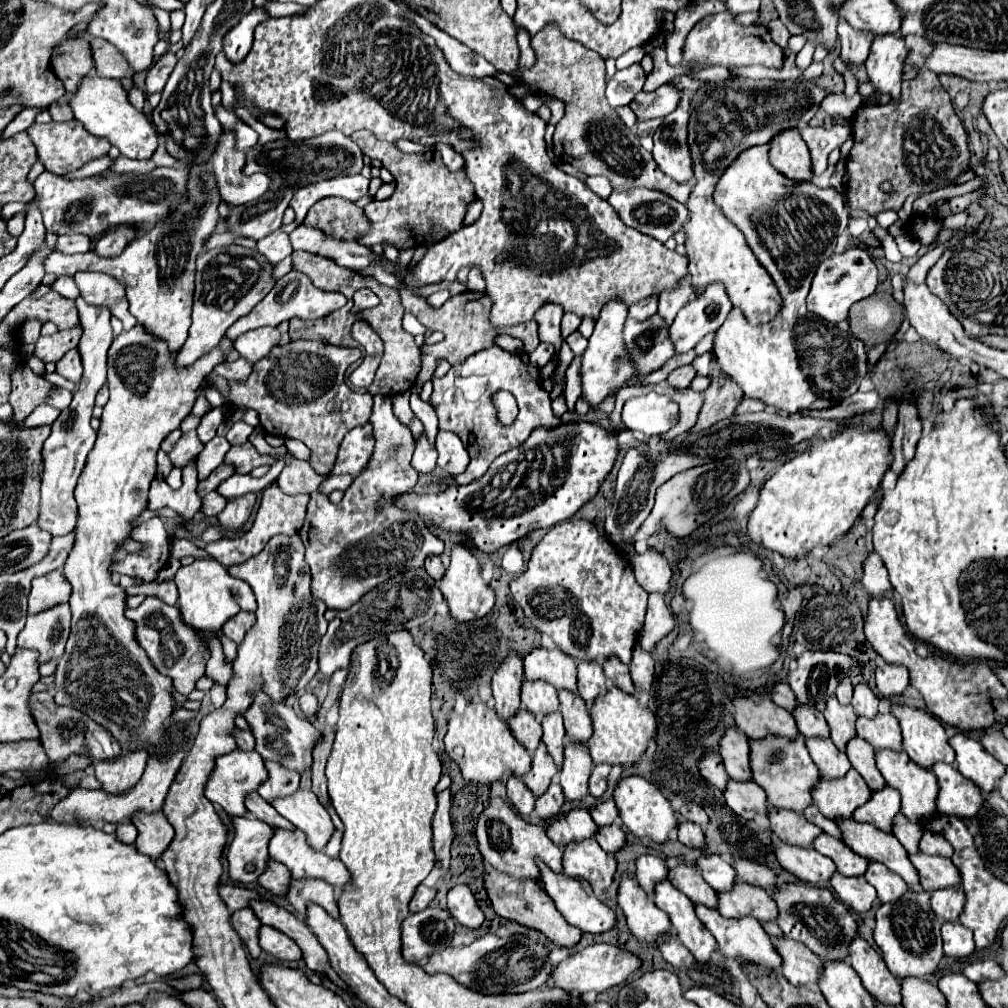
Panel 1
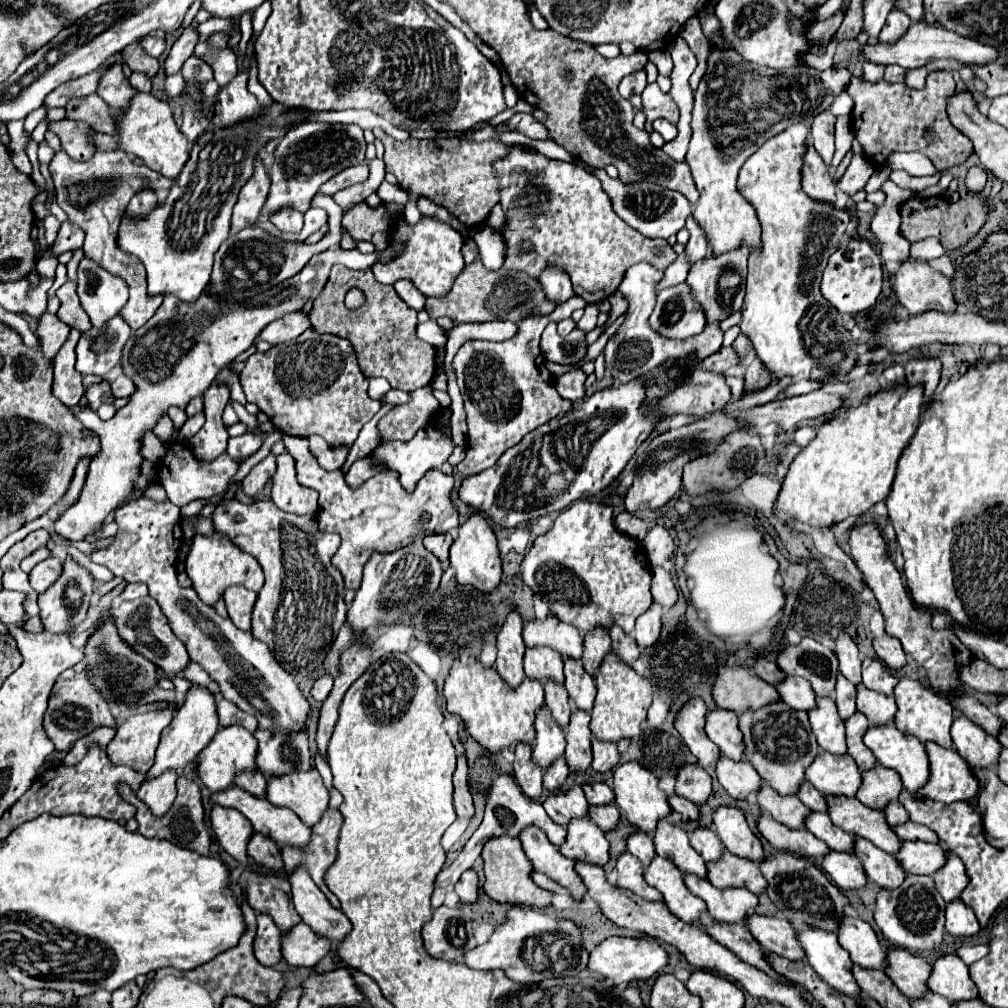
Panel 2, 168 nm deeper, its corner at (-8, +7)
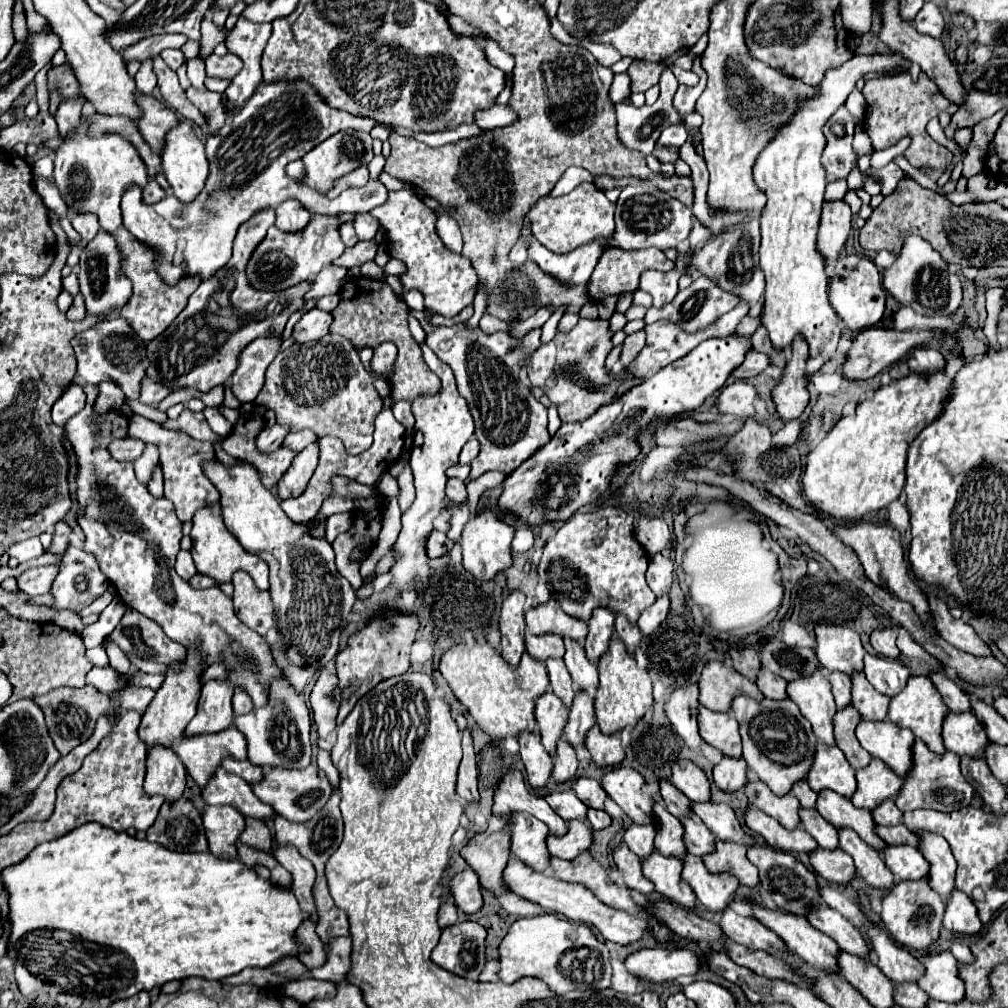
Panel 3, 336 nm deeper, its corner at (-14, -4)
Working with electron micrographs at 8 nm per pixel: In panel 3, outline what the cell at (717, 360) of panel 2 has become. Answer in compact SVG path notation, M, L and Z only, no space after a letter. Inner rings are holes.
M748 351L744 361L734 369L732 377L734 379L748 379L748 377L756 377L758 373L762 373L768 367L768 357L764 353L758 351Z

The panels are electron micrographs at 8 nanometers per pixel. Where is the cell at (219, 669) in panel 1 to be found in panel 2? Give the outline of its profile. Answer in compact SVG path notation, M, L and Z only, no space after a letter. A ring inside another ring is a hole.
M136 496L116 508L118 532L112 544L94 550L90 560L104 564L116 576L124 578L124 582L144 582L148 596L158 602L168 618L168 626L176 632L176 638L184 642L190 660L202 664L210 678L218 682L222 696L252 714L260 728L300 730L308 718L310 704L292 676L276 662L270 648L256 640L252 632L236 628L230 618L218 616L212 606L198 598L194 588L182 588L178 584L175 565L184 541L180 520L180 508L170 500L156 502L146 496Z

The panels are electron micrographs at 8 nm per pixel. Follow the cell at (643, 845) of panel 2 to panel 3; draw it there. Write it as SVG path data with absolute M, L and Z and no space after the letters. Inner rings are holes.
M632 825L624 833L624 843L640 859L646 859L646 855L650 855L650 851L654 851L654 837L656 837L656 829L652 825L644 825L644 827Z

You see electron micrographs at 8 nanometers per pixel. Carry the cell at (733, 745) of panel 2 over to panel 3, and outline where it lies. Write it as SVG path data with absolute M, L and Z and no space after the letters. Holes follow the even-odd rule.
M700 707L698 723L700 723L700 735L708 745L720 749L722 755L726 757L734 759L742 757L738 721L734 719L732 713L716 713L706 707Z

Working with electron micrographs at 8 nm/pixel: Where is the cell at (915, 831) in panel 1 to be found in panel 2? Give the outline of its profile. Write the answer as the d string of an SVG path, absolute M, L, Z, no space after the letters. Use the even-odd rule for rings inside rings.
M898 800L886 804L886 808L884 808L884 816L886 816L886 822L888 822L890 826L896 826L896 824L908 820L908 814L904 812L904 806L902 806Z

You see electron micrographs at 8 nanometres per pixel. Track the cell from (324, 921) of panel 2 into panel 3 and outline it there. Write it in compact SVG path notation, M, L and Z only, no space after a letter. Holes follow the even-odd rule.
M278 847L274 851L274 857L278 859L278 863L282 867L286 867L292 873L292 891L302 907L302 911L306 911L310 915L310 919L316 923L318 921L318 913L314 911L314 897L312 897L312 887L314 887L314 879L316 879L316 871L314 865L304 859L298 849L294 847Z

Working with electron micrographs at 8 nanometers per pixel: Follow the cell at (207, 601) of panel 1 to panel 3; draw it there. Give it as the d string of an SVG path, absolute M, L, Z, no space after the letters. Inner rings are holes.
M218 505L216 507L204 507L204 509L198 509L194 519L192 519L194 527L192 527L192 557L194 557L194 563L196 563L196 569L200 575L206 575L210 579L214 579L216 585L222 585L222 583L230 583L232 575L236 571L246 571L250 573L250 577L254 579L254 583L257 588L266 591L269 589L269 568L266 563L262 563L260 557L248 553L236 539L234 535L224 527L222 523L222 515L218 511Z

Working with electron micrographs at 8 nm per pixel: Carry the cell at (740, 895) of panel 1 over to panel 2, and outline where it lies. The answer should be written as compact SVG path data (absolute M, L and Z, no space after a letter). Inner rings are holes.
M724 850L718 860L706 862L706 868L708 868L708 880L716 888L742 886L754 894L760 894L766 888L766 880L762 876L758 864L754 860L736 856L728 850Z

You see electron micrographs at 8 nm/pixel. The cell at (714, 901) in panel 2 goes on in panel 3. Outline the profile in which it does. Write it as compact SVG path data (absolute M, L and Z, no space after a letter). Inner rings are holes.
M690 853L684 857L682 863L682 879L692 887L698 901L708 911L722 913L728 907L728 903L736 897L738 879L732 875L708 875L702 859Z

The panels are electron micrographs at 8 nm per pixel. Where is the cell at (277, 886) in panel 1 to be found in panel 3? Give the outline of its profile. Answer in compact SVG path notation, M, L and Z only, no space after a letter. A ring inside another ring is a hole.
M246 817L246 829L240 835L240 841L246 843L248 847L254 847L256 851L270 853L270 849L272 849L272 833L266 827L266 823L262 823L258 819Z

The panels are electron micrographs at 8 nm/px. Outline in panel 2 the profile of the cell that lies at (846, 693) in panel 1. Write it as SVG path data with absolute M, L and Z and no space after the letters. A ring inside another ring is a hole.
M840 632L832 640L832 650L836 652L836 658L840 662L840 672L852 684L858 684L860 682L860 654L858 654L856 642L846 632Z

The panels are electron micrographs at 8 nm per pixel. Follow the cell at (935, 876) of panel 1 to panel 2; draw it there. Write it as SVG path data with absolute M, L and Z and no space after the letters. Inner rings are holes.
M900 842L900 850L894 854L898 864L906 874L926 874L932 876L946 862L946 852L940 844L928 842Z

